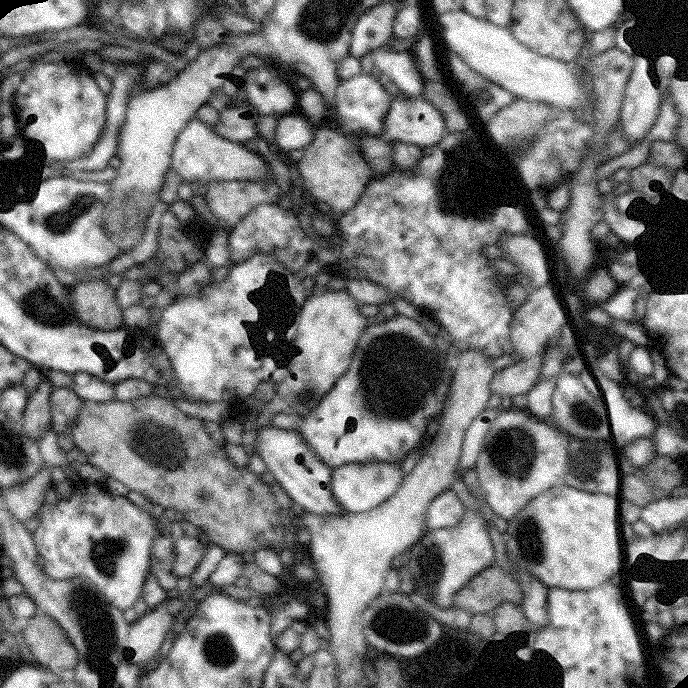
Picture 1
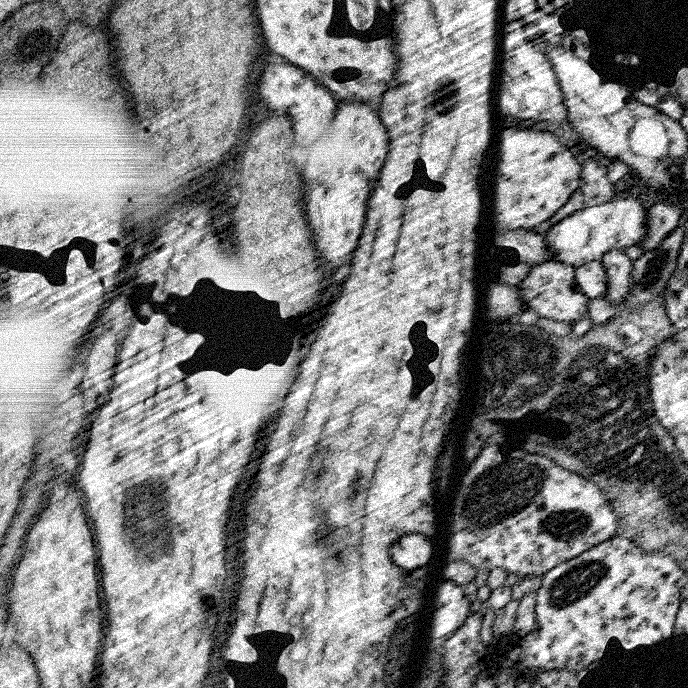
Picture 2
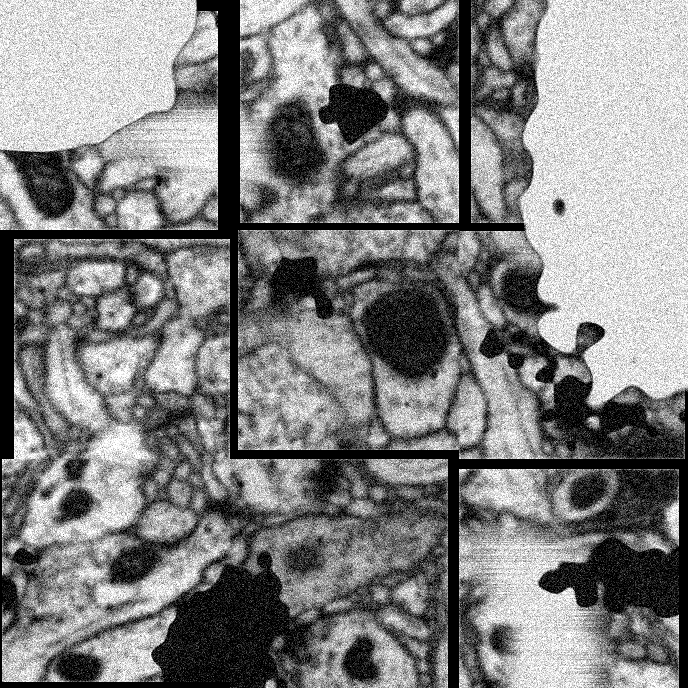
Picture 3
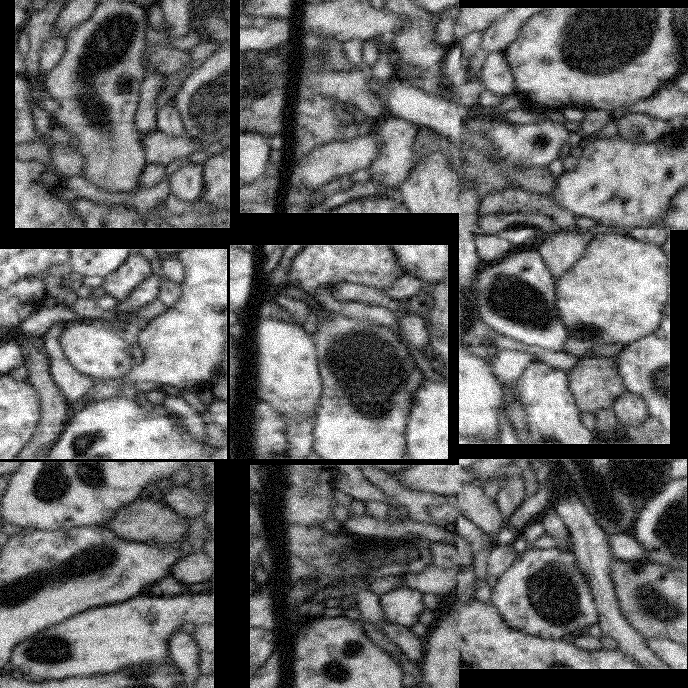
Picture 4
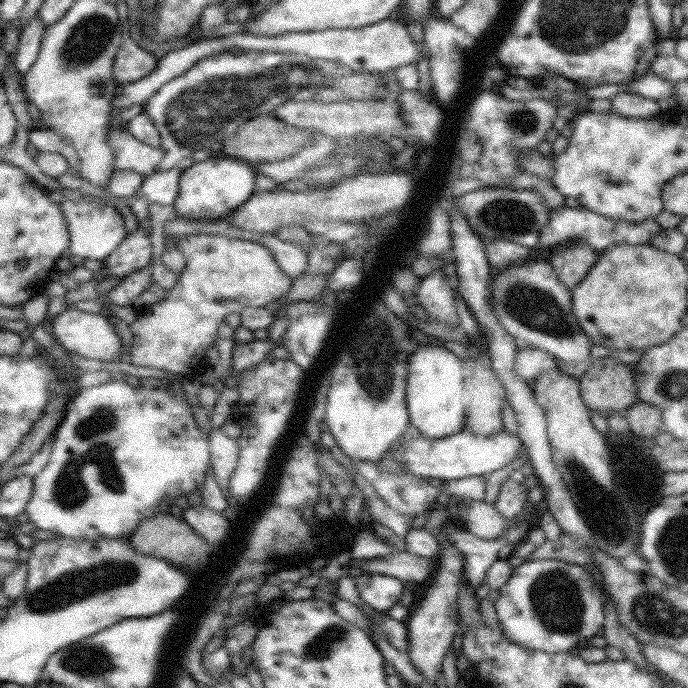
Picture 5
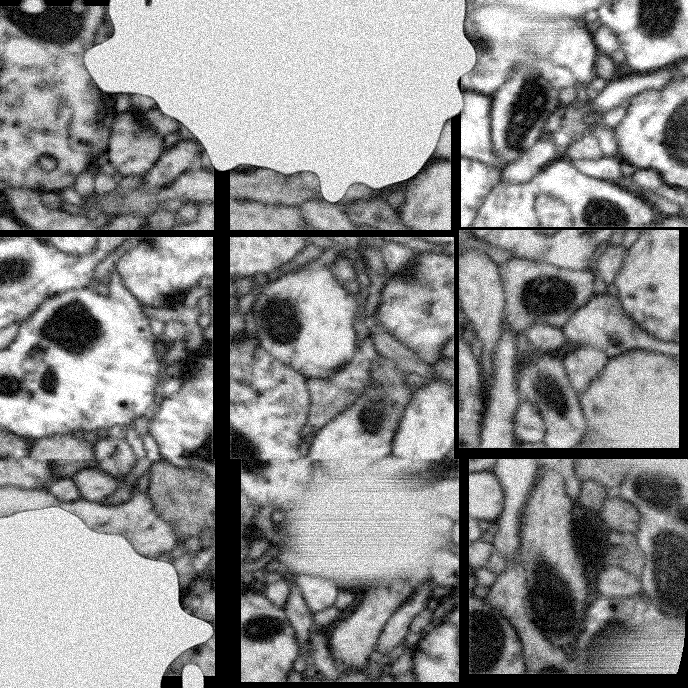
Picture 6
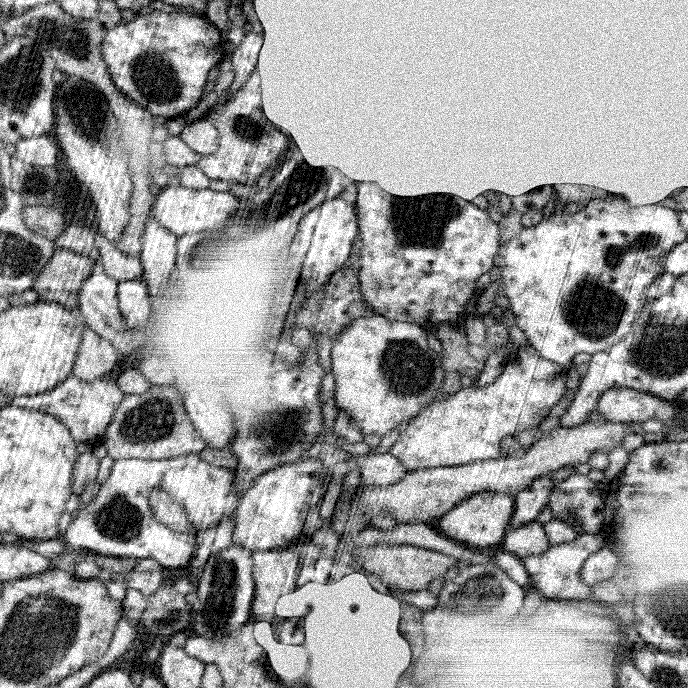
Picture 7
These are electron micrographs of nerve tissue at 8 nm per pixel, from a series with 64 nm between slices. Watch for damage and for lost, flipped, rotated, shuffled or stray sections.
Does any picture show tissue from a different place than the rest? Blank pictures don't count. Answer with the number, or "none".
2

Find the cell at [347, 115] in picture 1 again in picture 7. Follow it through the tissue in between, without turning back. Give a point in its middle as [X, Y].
[523, 540]

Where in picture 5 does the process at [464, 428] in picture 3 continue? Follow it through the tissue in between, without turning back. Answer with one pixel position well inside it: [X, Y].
[436, 404]

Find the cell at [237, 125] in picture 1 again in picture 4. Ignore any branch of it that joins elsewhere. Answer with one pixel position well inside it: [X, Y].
[121, 284]

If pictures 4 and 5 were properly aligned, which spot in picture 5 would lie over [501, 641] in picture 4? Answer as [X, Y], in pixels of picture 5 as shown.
[507, 655]

